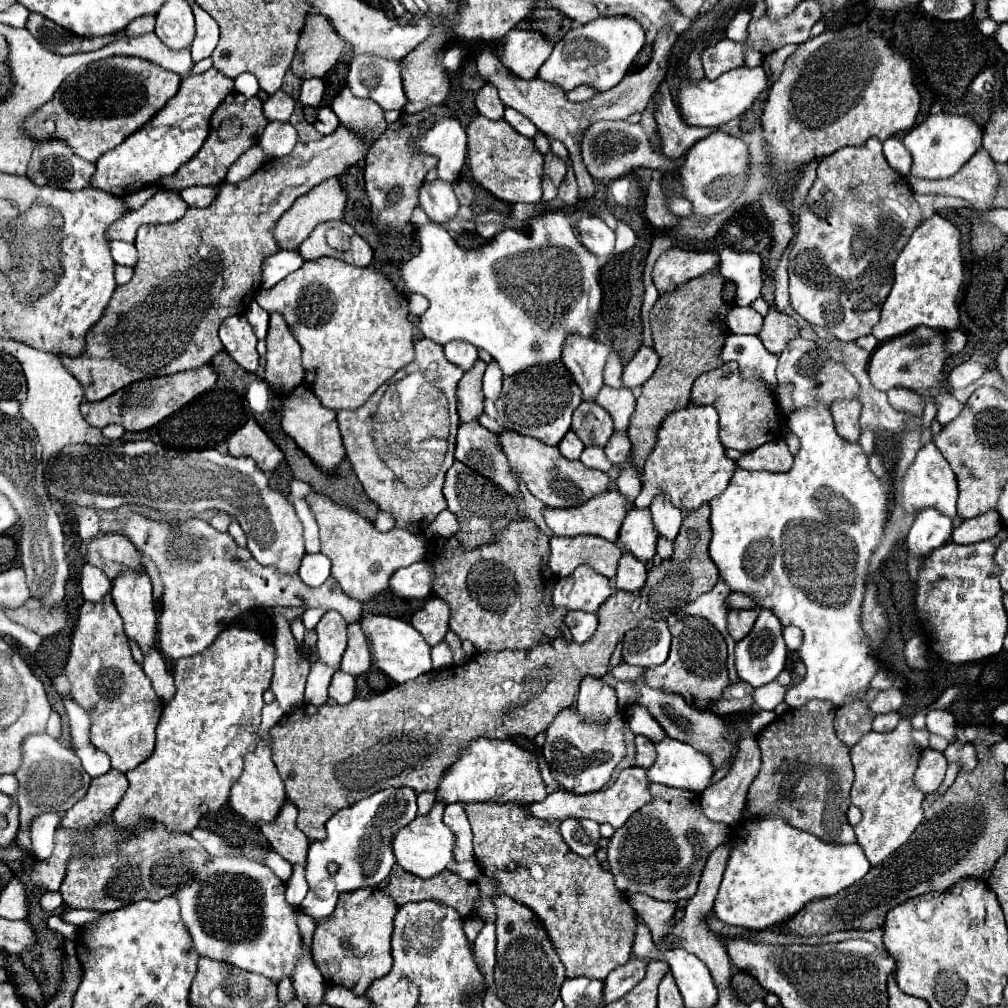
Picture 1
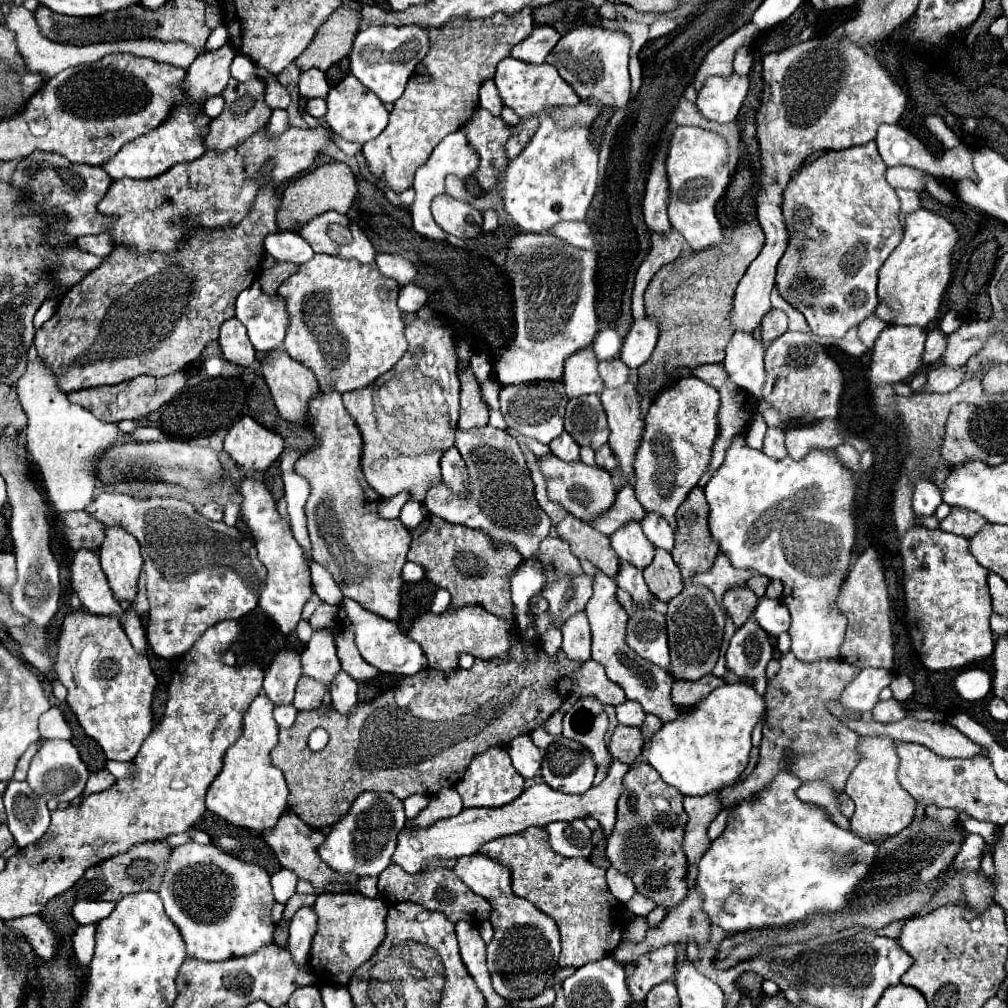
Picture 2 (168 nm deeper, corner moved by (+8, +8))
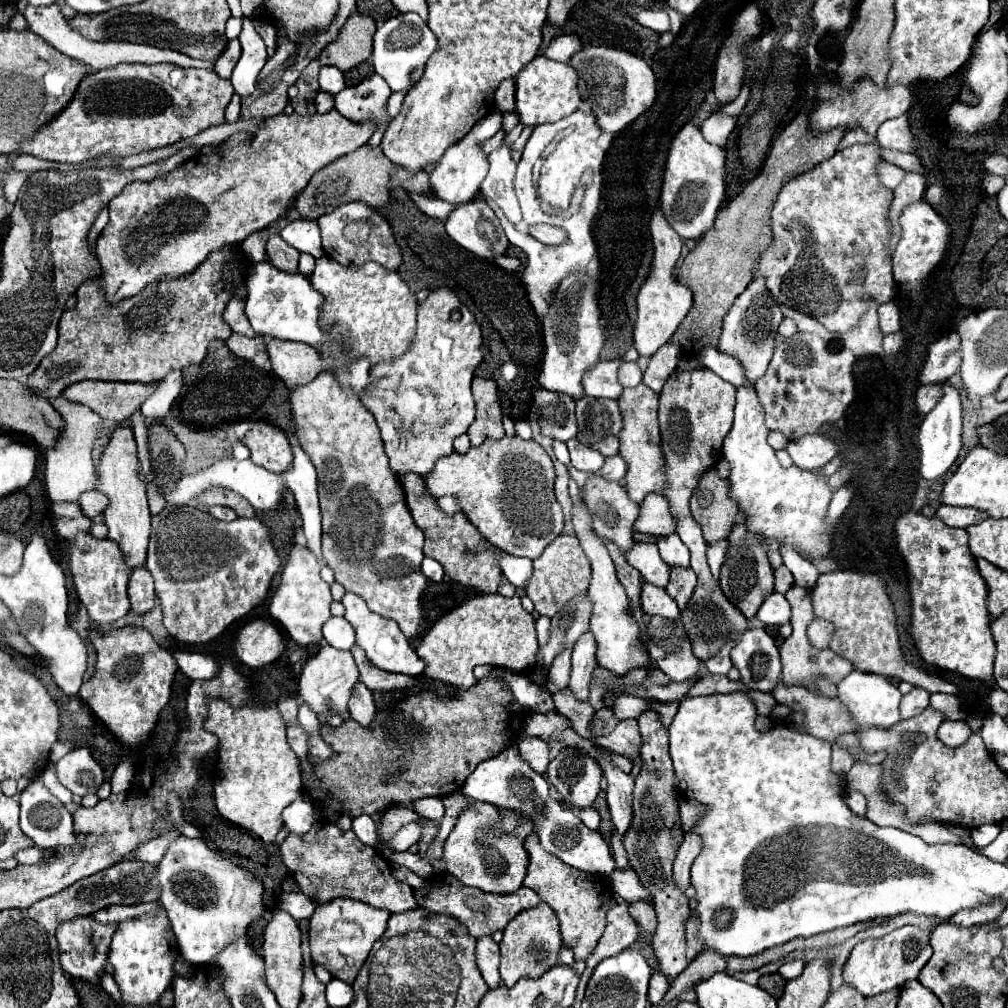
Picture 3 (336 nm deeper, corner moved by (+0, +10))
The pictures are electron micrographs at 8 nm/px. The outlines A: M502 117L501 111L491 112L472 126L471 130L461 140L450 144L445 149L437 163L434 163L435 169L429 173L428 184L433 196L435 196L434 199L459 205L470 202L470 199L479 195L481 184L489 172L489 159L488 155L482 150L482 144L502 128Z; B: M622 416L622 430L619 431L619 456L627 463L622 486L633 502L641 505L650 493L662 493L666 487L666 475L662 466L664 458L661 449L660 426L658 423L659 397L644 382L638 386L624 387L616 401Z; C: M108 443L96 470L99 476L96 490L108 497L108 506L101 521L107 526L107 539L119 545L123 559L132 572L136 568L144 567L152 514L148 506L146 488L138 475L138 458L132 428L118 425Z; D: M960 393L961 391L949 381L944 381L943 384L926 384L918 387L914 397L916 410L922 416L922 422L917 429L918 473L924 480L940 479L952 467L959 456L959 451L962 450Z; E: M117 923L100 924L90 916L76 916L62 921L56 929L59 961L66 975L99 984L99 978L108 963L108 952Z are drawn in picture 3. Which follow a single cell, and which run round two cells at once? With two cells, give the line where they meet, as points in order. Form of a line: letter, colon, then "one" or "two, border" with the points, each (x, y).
A: one
B: one
C: one
D: two, border (941, 384), (937, 403), (922, 416)
E: one

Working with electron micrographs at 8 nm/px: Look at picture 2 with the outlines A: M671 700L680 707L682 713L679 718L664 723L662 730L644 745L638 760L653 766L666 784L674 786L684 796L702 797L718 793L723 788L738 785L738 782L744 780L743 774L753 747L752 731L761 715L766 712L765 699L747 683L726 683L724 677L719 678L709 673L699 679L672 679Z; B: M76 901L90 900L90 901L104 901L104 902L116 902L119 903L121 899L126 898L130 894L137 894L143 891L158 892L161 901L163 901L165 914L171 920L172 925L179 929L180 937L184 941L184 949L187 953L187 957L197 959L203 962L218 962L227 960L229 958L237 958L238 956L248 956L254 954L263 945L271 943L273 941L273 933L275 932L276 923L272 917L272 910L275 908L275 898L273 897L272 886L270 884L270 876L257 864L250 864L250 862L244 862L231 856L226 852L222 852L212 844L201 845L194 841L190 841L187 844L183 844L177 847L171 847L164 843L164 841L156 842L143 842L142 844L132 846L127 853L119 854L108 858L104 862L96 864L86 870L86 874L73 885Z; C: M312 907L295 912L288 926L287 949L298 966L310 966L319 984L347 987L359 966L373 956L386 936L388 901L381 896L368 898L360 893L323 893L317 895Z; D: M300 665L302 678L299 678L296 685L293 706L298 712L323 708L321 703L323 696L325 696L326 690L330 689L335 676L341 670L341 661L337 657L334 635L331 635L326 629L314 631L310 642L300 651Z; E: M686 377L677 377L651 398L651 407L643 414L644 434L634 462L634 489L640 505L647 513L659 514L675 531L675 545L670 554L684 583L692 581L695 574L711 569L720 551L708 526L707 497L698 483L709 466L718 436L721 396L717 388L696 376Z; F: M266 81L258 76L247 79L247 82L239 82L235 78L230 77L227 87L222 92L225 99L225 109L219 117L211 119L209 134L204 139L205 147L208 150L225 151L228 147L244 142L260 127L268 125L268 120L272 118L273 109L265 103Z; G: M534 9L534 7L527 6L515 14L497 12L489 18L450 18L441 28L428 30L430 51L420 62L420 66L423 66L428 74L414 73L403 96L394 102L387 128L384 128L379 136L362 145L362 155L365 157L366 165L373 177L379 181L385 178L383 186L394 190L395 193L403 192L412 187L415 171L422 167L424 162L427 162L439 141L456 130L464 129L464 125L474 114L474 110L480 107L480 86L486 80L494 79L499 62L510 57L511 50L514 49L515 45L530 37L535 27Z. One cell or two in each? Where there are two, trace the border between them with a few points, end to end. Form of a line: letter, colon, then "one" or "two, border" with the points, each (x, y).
A: two, border (726, 683), (715, 687), (698, 702), (681, 710)
B: two, border (172, 847), (167, 857), (167, 863), (163, 868), (158, 891)
C: two, border (312, 907), (316, 917), (316, 928), (310, 943), (308, 964)
D: two, border (302, 677), (307, 676), (317, 680), (326, 689)
E: two, border (697, 486), (690, 491), (676, 509), (676, 531)
F: one
G: one

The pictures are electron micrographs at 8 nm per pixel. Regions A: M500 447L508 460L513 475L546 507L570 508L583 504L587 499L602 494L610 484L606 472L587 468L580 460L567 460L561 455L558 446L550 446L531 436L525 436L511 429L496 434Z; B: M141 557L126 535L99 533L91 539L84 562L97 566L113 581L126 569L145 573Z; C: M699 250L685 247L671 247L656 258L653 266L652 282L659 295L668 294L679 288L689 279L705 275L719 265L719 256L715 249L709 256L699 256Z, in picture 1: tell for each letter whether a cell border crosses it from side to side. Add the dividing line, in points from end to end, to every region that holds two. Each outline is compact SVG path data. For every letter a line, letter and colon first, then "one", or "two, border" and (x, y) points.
A: one
B: one
C: one

